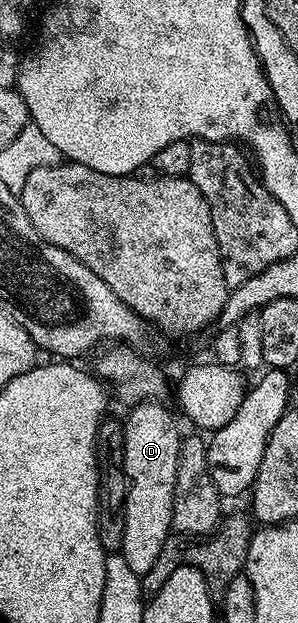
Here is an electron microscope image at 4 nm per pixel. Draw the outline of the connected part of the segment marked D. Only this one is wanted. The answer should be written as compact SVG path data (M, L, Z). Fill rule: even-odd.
M149 402L135 405L128 417L123 417L124 425L124 474L128 477L128 495L124 498L122 515L124 517L124 537L120 552L130 565L130 570L138 577L148 573L150 566L158 562L158 554L162 554L164 543L173 531L172 507L174 506L174 482L178 474L178 454L182 432L176 429L176 420L164 409L160 402Z

